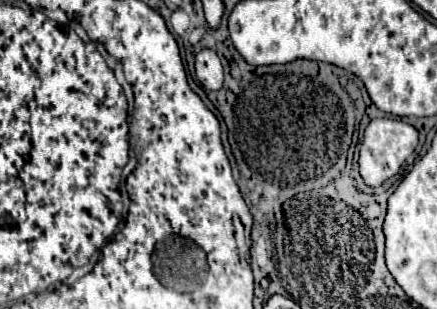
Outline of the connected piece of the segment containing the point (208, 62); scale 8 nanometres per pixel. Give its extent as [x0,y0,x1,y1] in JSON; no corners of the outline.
[195,48,223,90]

